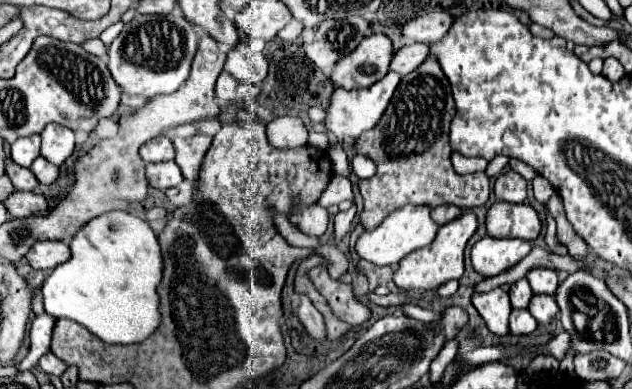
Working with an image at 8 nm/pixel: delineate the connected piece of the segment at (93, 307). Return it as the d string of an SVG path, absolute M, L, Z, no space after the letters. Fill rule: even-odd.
M109 211L91 219L83 229L77 231L71 243L71 259L51 271L45 279L43 291L43 309L53 317L67 317L91 333L95 333L105 343L141 343L145 341L159 325L159 295L157 285L161 279L161 249L157 237L145 219L129 215L125 211Z

